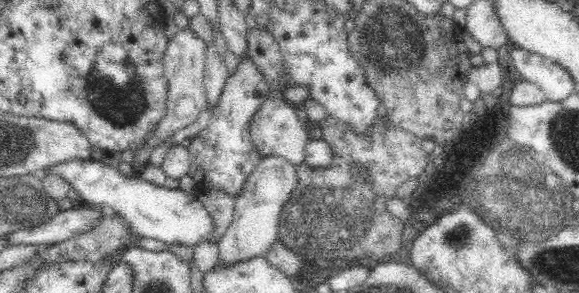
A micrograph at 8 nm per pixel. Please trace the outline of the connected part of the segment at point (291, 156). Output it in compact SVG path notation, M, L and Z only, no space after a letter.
M273 93L262 102L249 123L249 133L253 146L262 156L283 157L291 164L304 162L304 149L309 143L305 126L296 116L296 106L284 101L278 93Z

